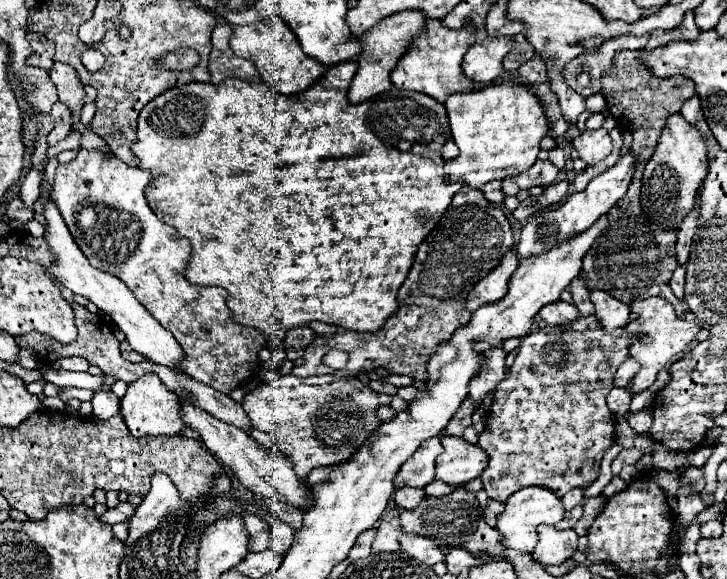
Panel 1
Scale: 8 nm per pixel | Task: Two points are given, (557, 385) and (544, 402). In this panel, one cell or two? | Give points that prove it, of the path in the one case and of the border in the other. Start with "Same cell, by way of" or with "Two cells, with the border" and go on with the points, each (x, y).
Same cell, by way of (549, 392)

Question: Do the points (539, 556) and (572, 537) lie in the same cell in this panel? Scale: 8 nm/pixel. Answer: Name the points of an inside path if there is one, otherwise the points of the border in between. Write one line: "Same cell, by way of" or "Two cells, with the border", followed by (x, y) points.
Same cell, by way of (570, 534)

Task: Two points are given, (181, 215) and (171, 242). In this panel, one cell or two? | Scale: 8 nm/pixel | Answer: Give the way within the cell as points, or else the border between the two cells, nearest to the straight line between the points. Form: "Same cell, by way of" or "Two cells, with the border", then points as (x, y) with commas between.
Two cells, with the border (146, 198), (150, 208), (162, 222), (175, 228), (181, 237), (186, 237), (190, 241), (191, 254), (185, 269), (187, 279)

